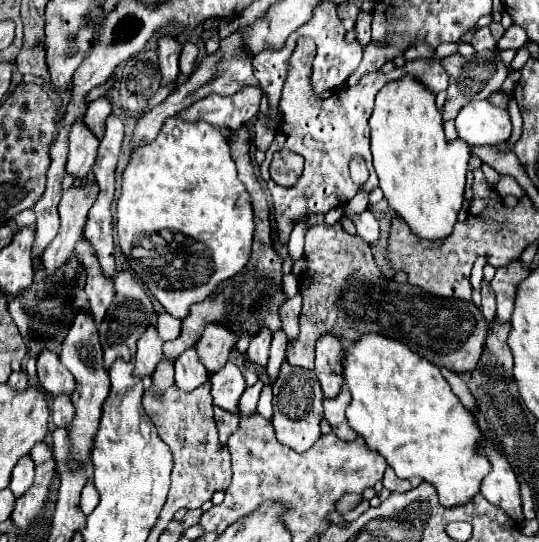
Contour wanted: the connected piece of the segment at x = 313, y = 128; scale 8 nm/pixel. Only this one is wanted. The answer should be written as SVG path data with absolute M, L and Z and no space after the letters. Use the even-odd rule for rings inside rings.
M308 37L299 38L296 48L290 56L290 62L288 62L288 76L286 76L286 84L284 84L282 100L280 100L280 112L283 115L282 123L279 130L276 130L276 138L274 138L272 146L266 152L266 160L260 166L262 178L266 180L268 190L272 194L276 232L278 232L278 238L282 244L288 244L288 238L290 238L294 224L304 214L326 214L330 208L344 206L346 202L350 202L356 196L358 186L350 180L350 174L348 174L348 164L350 164L352 156L360 154L366 158L370 178L364 184L364 190L370 192L378 186L378 176L376 176L374 166L372 166L368 120L370 120L372 110L374 110L374 96L378 94L386 82L396 80L404 74L412 74L414 78L424 82L434 94L446 90L449 85L449 77L445 70L440 68L439 61L430 58L418 58L418 60L406 62L402 68L394 68L392 72L380 72L380 70L372 72L372 74L364 76L356 86L342 88L338 94L332 94L326 100L320 100L312 94L312 88L308 86L308 74L310 74L312 58L315 55L316 45L314 41ZM282 148L298 152L306 160L304 172L292 188L282 188L282 186L274 184L274 180L270 178L270 172L268 172L272 154L282 150Z

